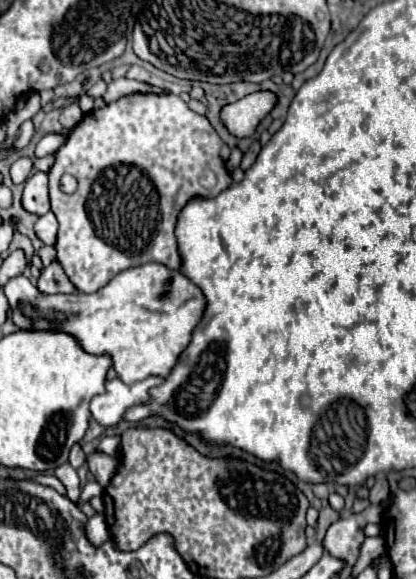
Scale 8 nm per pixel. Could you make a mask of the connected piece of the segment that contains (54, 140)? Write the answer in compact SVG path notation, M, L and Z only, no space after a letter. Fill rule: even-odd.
M55 132L45 134L45 136L39 140L37 148L35 148L35 156L41 158L41 156L47 156L47 154L53 154L53 152L61 146L61 142L63 142L63 136L59 136L59 134L55 134Z

